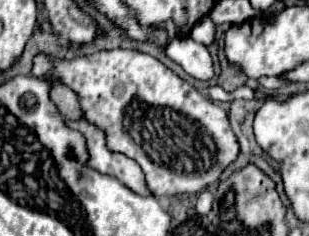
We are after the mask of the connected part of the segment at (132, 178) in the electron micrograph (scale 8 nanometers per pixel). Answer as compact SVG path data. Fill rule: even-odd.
M85 117L77 121L65 121L65 125L83 133L87 141L87 153L89 153L87 167L119 179L125 187L129 187L131 191L139 195L151 195L151 189L145 181L145 173L139 167L139 163L135 163L133 159L129 159L123 153L111 151L107 147L107 135L101 127L89 123Z

